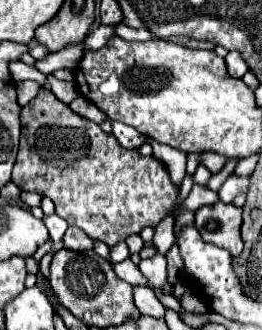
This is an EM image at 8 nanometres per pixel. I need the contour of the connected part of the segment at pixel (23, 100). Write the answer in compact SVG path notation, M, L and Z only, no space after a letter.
M32 80L17 82L17 101L21 107L27 105L39 92L41 86Z

